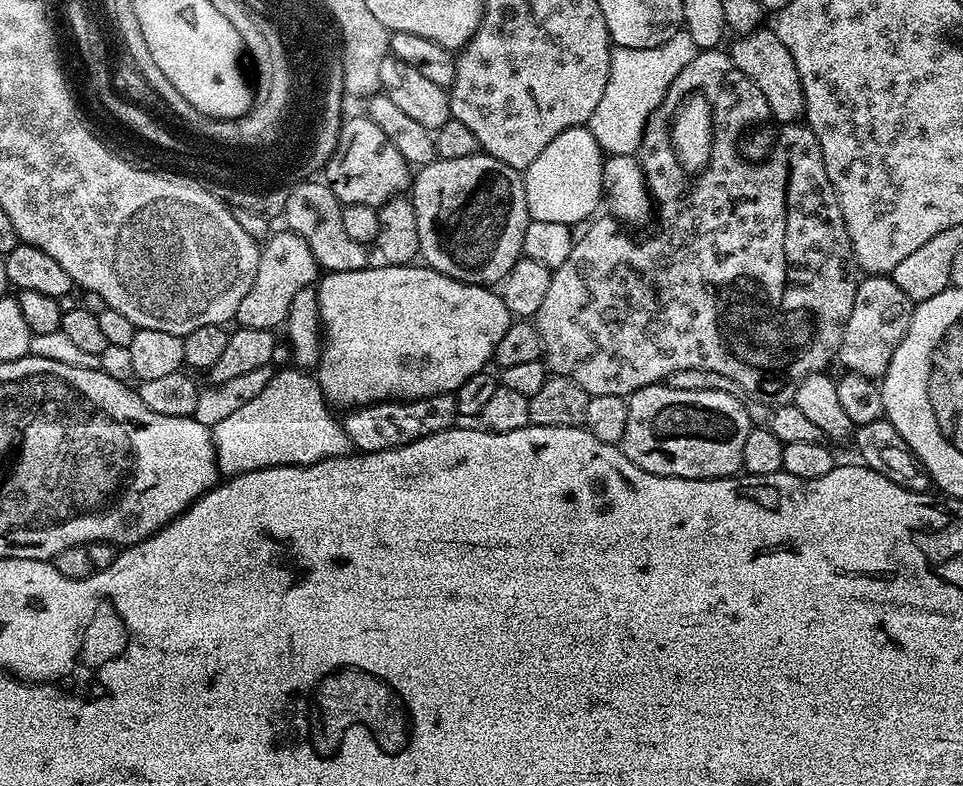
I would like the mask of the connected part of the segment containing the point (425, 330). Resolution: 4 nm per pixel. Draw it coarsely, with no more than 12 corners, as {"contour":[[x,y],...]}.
{"contour":[[427,266],[330,272],[329,405],[455,394],[514,320]]}

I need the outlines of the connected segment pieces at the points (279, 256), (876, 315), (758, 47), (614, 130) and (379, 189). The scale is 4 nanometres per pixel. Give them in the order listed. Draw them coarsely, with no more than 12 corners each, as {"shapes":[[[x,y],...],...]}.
{"shapes":[[[287,230],[263,241],[239,327],[272,332],[318,280],[310,246]],[[865,275],[840,343],[849,372],[883,377],[913,300]],[[775,30],[735,37],[734,66],[762,90],[771,119],[804,116],[802,78]],[[683,30],[613,47],[586,125],[608,156],[639,153],[650,114],[699,51]],[[368,115],[340,125],[322,180],[341,205],[379,206],[410,166]]]}

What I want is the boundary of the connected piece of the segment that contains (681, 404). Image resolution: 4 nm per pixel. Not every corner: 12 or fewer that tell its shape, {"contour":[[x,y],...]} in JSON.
{"contour":[[667,383],[627,397],[642,470],[723,480],[754,426],[743,400]]}

